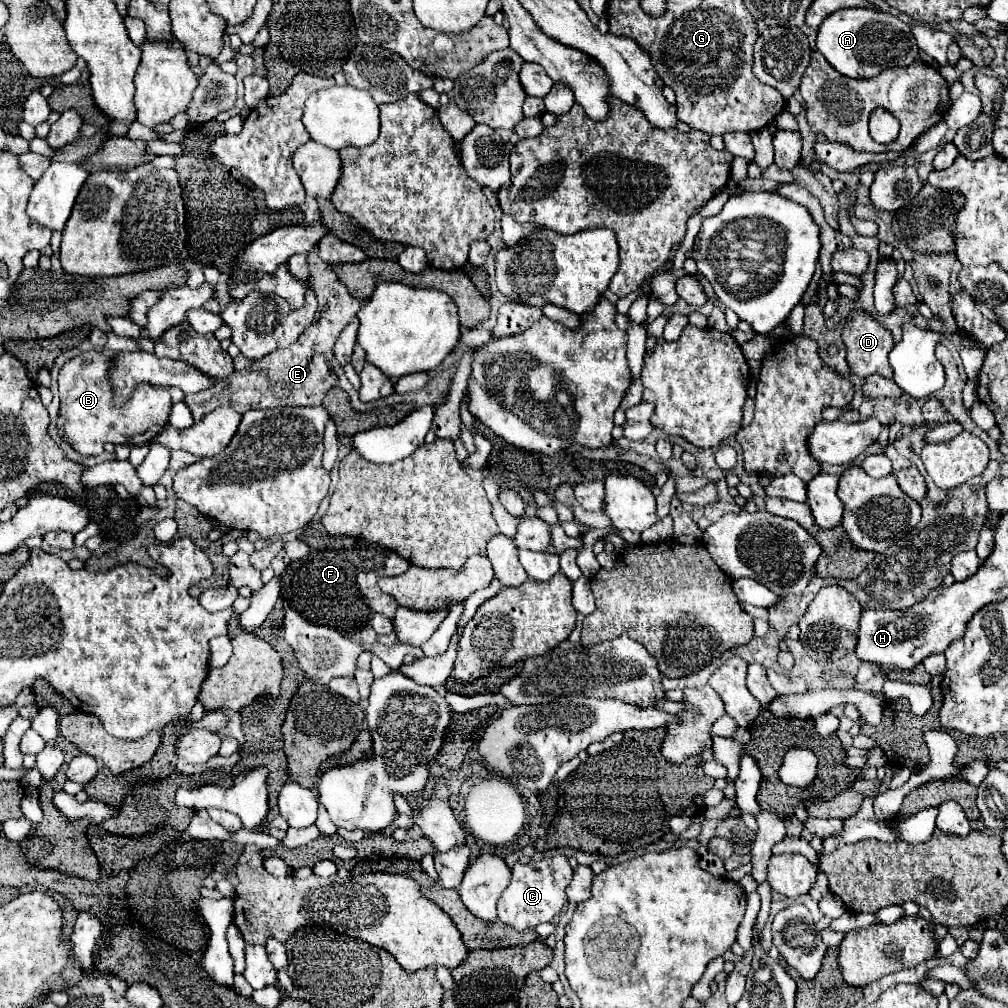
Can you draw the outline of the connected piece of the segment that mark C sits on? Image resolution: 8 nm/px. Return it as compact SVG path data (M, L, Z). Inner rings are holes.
M562 854L538 862L532 860L528 864L516 862L512 866L512 882L498 898L498 918L516 930L528 930L528 928L536 928L542 922L550 922L568 902L564 890L572 880L572 872L574 870L568 858Z

